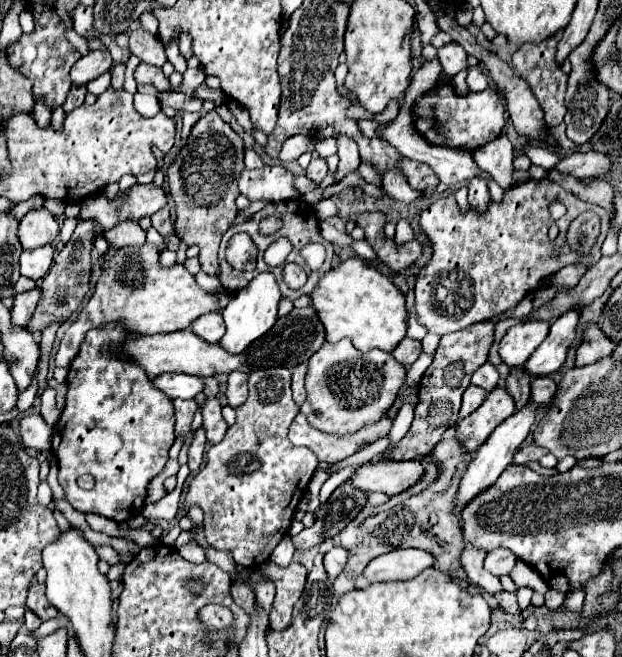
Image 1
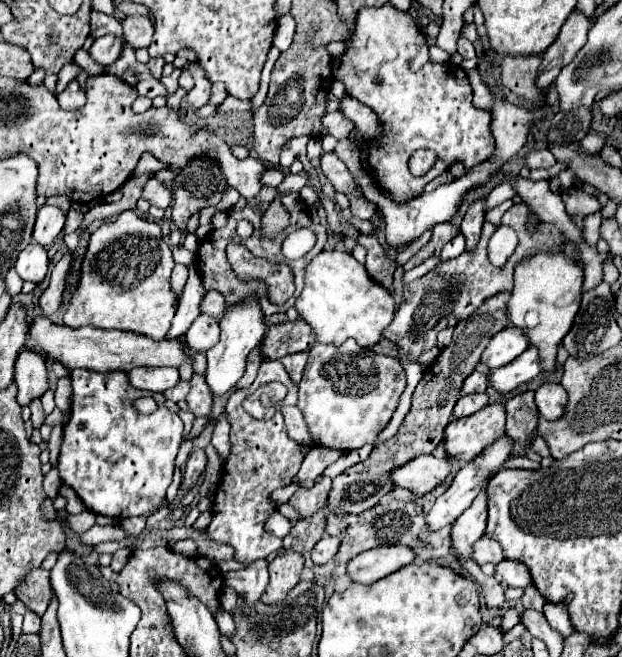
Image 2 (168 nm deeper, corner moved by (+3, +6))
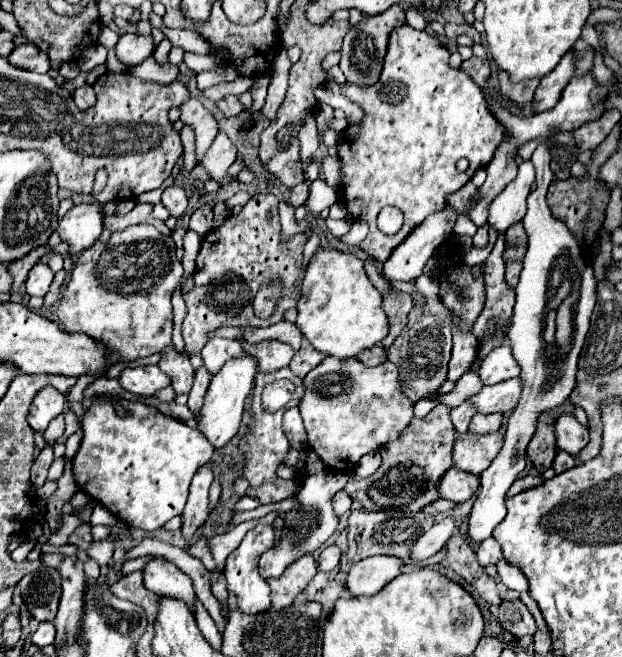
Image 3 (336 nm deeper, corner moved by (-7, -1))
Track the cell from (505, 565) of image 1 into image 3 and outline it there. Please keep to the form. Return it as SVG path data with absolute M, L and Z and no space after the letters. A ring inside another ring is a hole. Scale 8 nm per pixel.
M486 538L482 540L480 548L478 548L478 562L480 566L488 566L488 564L496 564L502 558L502 550L498 548L498 542L494 538Z

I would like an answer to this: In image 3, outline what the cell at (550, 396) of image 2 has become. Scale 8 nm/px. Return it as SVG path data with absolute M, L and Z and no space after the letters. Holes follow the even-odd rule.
M562 414L560 418L556 418L556 440L560 450L576 458L590 438L588 430L572 414Z

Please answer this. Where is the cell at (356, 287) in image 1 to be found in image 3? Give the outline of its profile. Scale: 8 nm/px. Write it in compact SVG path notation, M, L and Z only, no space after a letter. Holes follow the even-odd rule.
M322 248L312 256L296 308L296 326L304 338L316 350L340 360L380 344L388 334L388 316L382 310L382 296L368 280L364 262L350 252Z

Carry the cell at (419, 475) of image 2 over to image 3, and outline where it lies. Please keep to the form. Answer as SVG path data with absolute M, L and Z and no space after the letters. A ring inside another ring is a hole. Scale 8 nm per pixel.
M454 466L444 474L444 478L440 482L442 482L438 486L440 496L448 498L448 500L454 500L456 504L470 500L478 492L478 476L462 472Z

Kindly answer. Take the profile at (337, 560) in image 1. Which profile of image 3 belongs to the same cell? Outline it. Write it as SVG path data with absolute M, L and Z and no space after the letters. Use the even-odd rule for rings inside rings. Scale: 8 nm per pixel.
M336 544L326 546L326 548L322 550L322 554L320 554L318 570L322 570L322 572L330 572L330 570L334 570L334 568L338 566L338 562L340 562L340 548L338 548Z

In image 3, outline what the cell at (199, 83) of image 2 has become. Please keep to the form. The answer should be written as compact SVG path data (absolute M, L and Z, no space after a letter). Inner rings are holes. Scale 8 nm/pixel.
M226 96L218 102L218 108L224 112L224 116L238 116L242 112L242 102L238 96Z

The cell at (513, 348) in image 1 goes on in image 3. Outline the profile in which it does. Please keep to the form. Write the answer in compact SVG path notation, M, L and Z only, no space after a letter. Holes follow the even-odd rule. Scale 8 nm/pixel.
M510 346L494 348L480 362L478 376L480 376L480 382L484 386L492 386L492 384L498 384L498 382L504 382L504 380L520 376L520 368L518 368L518 362L514 360L512 352L510 352Z

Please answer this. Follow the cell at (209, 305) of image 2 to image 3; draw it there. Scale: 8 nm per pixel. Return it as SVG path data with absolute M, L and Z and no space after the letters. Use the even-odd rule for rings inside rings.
M240 340L244 350L258 360L258 370L262 372L274 372L290 364L294 350L292 346L280 342L280 340L262 340L258 344L250 344L245 340Z

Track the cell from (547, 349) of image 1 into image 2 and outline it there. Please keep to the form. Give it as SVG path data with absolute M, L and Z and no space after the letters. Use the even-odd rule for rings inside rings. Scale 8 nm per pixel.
M530 345L520 357L516 357L516 361L512 361L500 369L492 369L490 385L498 393L510 393L520 383L526 383L526 381L534 379L536 375L540 375L540 357L538 357L536 349L532 349L532 345Z

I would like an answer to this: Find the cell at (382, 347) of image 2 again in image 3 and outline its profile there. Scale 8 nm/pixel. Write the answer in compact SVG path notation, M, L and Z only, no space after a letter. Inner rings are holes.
M374 346L374 348L368 348L366 352L360 352L356 358L366 366L378 366L386 362L386 350L382 346Z

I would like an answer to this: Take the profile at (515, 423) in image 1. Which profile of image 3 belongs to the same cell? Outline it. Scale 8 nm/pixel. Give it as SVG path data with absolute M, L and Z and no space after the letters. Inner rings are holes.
M444 518L440 524L434 524L428 532L424 532L414 546L410 548L410 558L416 562L428 560L430 556L434 556L436 552L440 552L446 544L446 540L452 536L454 530L454 520L452 518Z

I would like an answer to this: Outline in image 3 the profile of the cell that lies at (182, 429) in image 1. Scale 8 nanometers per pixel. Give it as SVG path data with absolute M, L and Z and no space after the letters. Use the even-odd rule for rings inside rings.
M174 346L164 348L160 352L158 368L172 378L174 392L186 392L186 394L190 392L192 382L194 382L194 368L186 354L178 352Z

